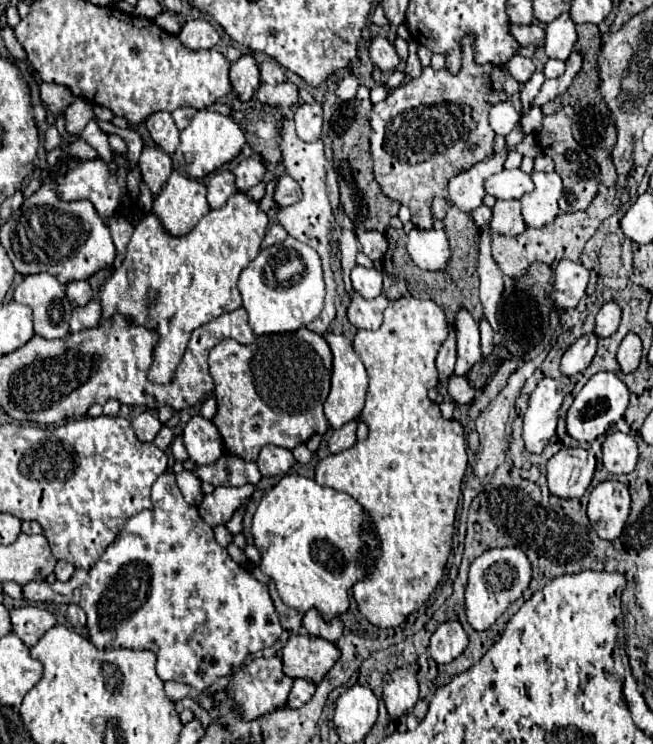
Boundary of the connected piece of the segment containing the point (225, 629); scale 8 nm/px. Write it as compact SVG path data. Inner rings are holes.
M165 471L161 473L161 477L157 477L157 481L153 483L153 489L151 489L151 501L153 501L153 509L151 511L141 511L137 515L133 515L125 529L117 535L117 539L105 549L103 557L91 567L91 569L77 569L73 573L73 577L67 581L67 583L61 583L61 581L55 581L53 585L47 585L45 581L29 581L25 583L21 589L23 589L23 599L25 601L53 601L53 603L75 603L79 607L85 609L87 613L87 631L89 631L89 637L91 641L99 647L99 649L117 649L117 647L127 647L127 649L151 649L157 653L157 675L163 679L163 681L177 681L177 683L187 683L191 685L193 689L197 689L199 693L209 689L219 677L229 677L231 675L231 669L237 667L237 665L243 665L243 661L247 659L247 655L253 655L265 647L271 647L279 635L283 633L281 629L281 623L279 623L279 617L277 617L277 611L273 607L273 601L271 601L271 595L269 595L269 587L265 583L259 583L245 567L241 567L239 563L235 563L227 549L221 547L217 541L215 541L215 535L213 535L213 527L205 525L205 521L201 521L201 515L197 513L197 507L187 503L175 483L175 473L171 471Z

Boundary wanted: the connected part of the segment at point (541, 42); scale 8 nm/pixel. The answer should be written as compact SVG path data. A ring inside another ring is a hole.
M511 25L511 33L521 47L545 47L545 29L541 25Z

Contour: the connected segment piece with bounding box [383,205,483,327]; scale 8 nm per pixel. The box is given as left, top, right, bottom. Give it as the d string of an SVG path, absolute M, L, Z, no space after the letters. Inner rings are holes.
M455 205L449 209L447 217L445 217L445 233L449 237L451 243L451 261L447 265L447 269L443 271L421 271L417 269L417 265L413 265L407 249L405 249L405 233L403 229L393 229L389 227L385 231L385 237L389 241L389 249L383 257L383 269L387 273L393 273L401 279L407 281L407 289L413 297L417 299L431 299L435 301L447 315L449 315L449 325L453 327L457 309L467 309L475 321L483 319L483 305L479 301L479 273L477 273L477 257L479 257L479 237L481 237L481 229L475 221L471 221L471 215L457 209Z

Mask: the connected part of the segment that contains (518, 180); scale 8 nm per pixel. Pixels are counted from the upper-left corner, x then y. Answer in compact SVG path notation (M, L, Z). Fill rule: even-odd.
M503 169L485 181L485 191L497 199L521 199L531 189L531 175L521 169Z

